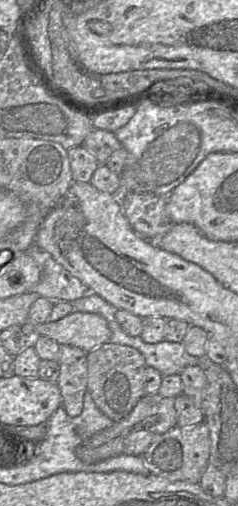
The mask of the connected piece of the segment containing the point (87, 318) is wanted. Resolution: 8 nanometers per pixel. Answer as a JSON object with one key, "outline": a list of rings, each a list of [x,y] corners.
{"outline":[[[73,311],[55,322],[31,324],[31,333],[49,337],[60,345],[71,345],[86,352],[109,342],[111,331],[99,314]]]}

